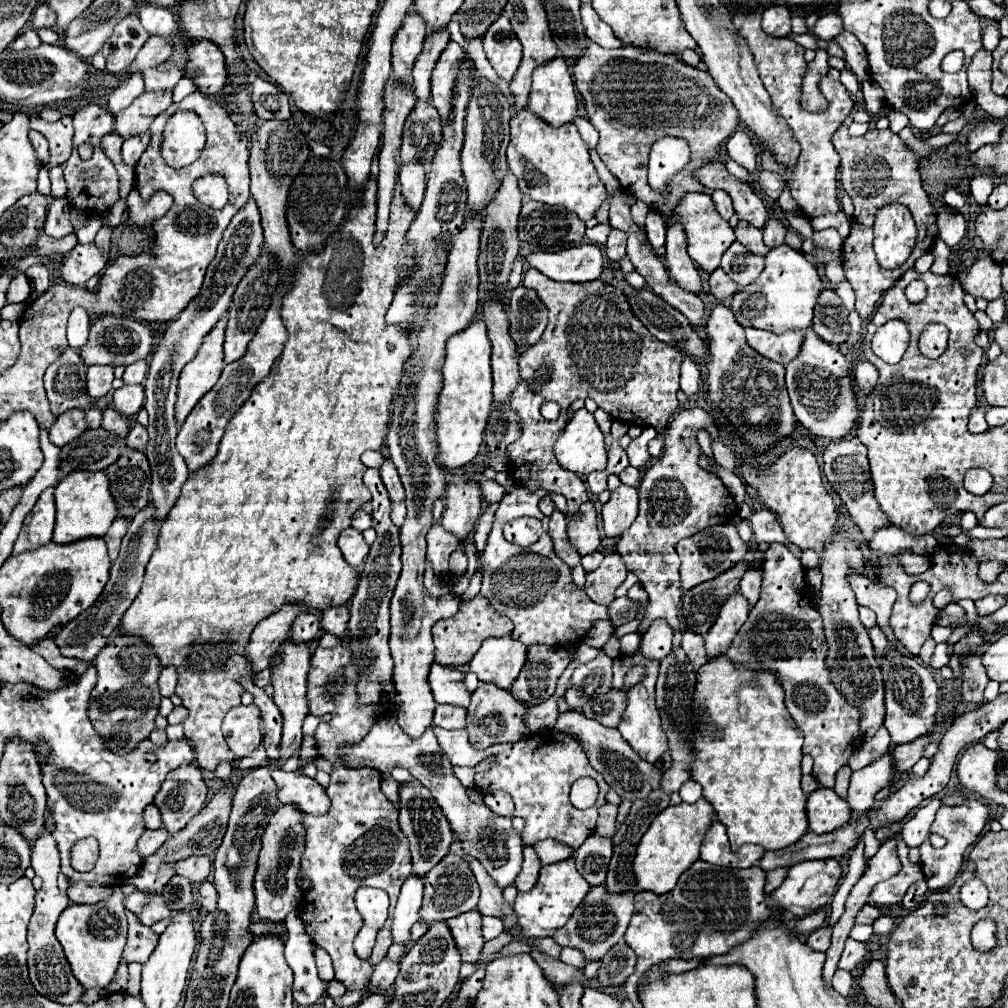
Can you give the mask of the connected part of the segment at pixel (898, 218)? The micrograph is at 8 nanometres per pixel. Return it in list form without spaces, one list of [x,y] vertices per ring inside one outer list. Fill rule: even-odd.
[[[886,204],[876,212],[874,252],[883,268],[900,267],[910,256],[915,241],[916,226],[910,212],[904,206]]]

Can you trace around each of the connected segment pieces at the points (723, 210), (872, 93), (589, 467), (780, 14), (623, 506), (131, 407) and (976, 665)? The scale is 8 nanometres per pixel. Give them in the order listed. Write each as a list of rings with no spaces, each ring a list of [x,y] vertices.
[[[714,190],[712,192],[712,200],[716,204],[716,210],[722,214],[724,220],[730,220],[730,216],[734,214],[734,208],[732,208],[732,198],[724,192],[724,190]]]
[[[866,80],[866,82],[862,82],[860,90],[862,90],[862,94],[864,94],[866,110],[868,110],[872,116],[880,116],[880,110],[886,106],[882,88],[878,88],[878,84],[874,84],[872,80]]]
[[[586,408],[574,412],[554,444],[554,456],[562,468],[580,476],[606,469],[608,456],[604,436]]]
[[[770,6],[762,18],[762,30],[774,38],[790,34],[790,12],[784,6]]]
[[[620,486],[602,508],[602,522],[606,536],[618,538],[638,516],[638,492],[632,486]]]
[[[124,384],[114,390],[114,408],[122,416],[134,416],[144,404],[144,386],[142,384]]]
[[[970,656],[966,658],[966,664],[962,664],[964,668],[964,680],[962,680],[962,696],[966,702],[974,702],[974,704],[982,704],[984,702],[984,688],[988,684],[988,676],[986,676],[986,668],[982,668],[982,662],[978,656]]]

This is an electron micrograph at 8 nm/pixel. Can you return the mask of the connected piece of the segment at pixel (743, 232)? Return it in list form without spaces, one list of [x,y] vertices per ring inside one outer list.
[[[746,220],[738,222],[738,226],[736,226],[736,240],[740,244],[744,244],[746,248],[750,248],[750,252],[754,252],[754,254],[766,256],[766,252],[768,252],[768,246],[762,242],[762,232],[758,228],[754,228]]]

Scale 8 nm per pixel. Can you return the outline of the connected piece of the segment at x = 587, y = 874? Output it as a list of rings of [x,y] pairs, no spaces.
[[[590,834],[586,842],[576,850],[576,870],[586,878],[590,886],[600,886],[606,880],[608,864],[612,858],[612,838]]]

